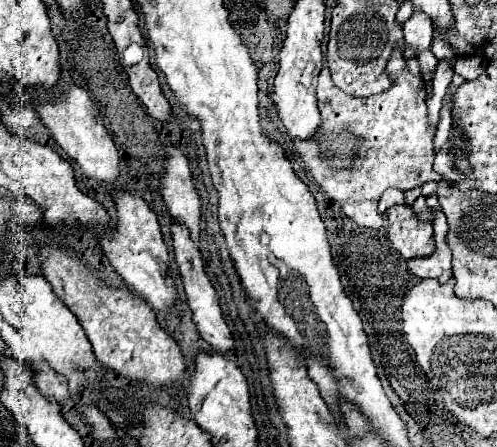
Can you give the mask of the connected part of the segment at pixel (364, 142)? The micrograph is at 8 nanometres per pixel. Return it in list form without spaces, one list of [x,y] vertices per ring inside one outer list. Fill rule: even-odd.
[[[393,51],[386,72],[391,73],[393,89],[381,95],[377,93],[373,97],[361,99],[351,97],[343,93],[339,87],[335,87],[329,69],[323,67],[317,79],[317,103],[323,127],[319,129],[319,133],[315,133],[313,139],[293,143],[301,161],[307,165],[307,169],[319,183],[321,183],[321,165],[317,157],[321,145],[327,147],[325,163],[329,163],[329,181],[337,181],[337,199],[343,199],[343,209],[339,205],[339,211],[343,211],[343,217],[351,219],[351,223],[357,223],[373,231],[381,229],[383,225],[381,215],[377,213],[377,203],[387,187],[401,187],[401,191],[409,191],[409,187],[417,189],[413,187],[415,183],[423,187],[429,181],[439,183],[443,179],[439,173],[433,171],[435,145],[427,121],[425,81],[421,76],[416,77],[407,71],[400,51]]]

